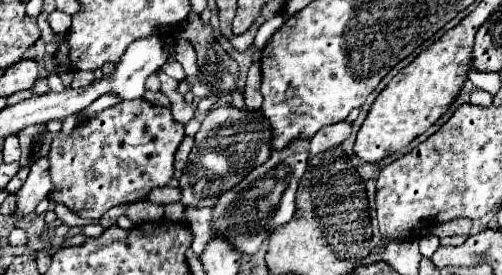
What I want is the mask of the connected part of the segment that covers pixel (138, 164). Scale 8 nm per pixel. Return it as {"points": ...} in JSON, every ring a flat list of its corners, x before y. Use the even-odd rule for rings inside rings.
{"points":[[147,99,121,101,119,105,97,113,95,117,79,123,69,135,57,133,49,153,49,173,53,189,49,199,69,207,79,217,99,219,115,205,135,203,143,199,151,189,165,187,173,179,173,155,185,137,185,125,177,123,169,107,159,107]]}

